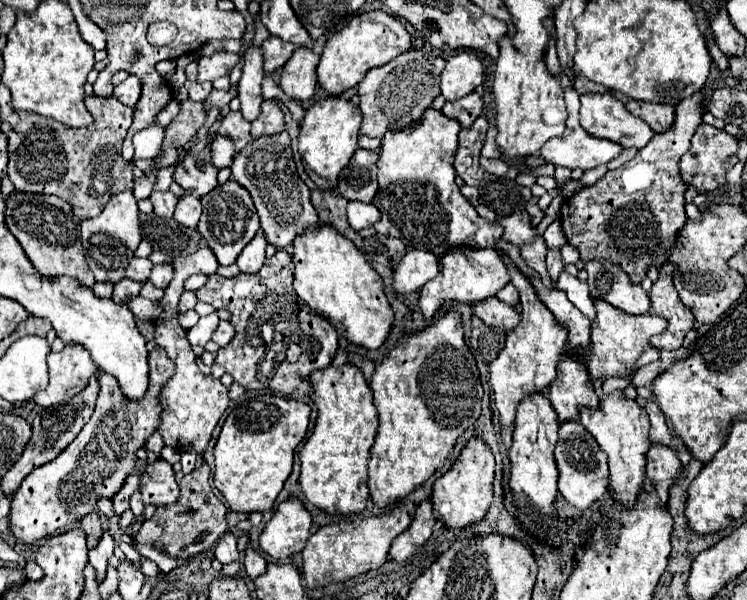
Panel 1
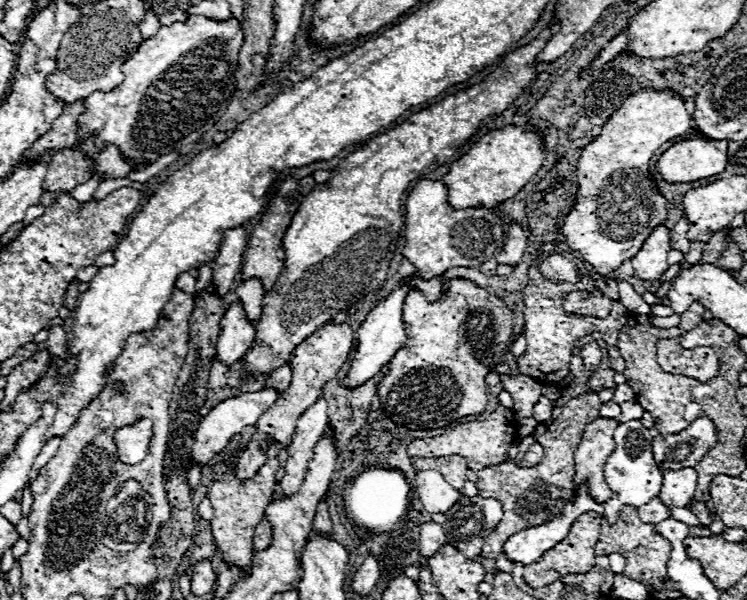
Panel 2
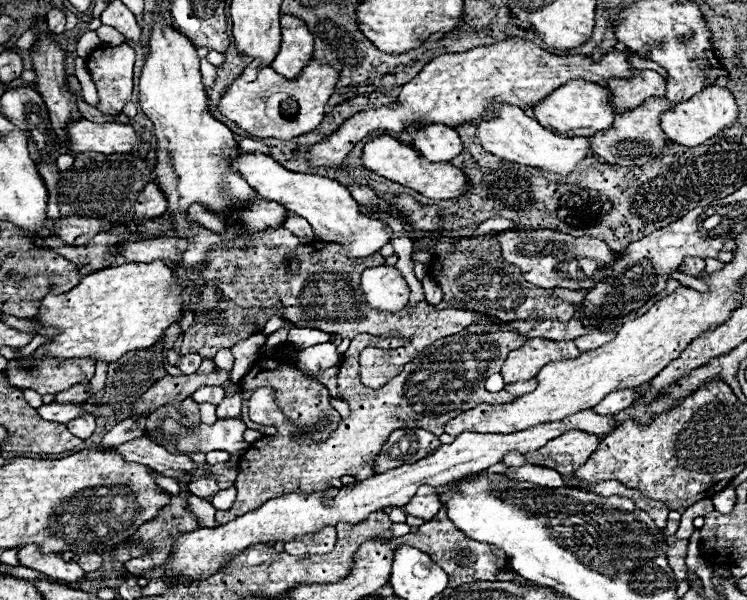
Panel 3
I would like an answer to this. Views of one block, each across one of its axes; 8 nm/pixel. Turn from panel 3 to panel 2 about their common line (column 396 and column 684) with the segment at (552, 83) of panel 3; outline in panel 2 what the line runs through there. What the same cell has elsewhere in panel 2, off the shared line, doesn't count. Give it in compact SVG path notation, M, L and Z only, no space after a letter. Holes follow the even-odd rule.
M646 88L632 96L628 96L622 106L610 116L610 120L604 124L602 134L590 142L578 160L578 198L572 212L566 216L562 232L566 236L566 242L572 250L578 250L582 258L594 266L598 274L614 272L622 262L630 260L640 252L644 240L650 236L650 232L664 224L666 220L666 200L660 192L652 192L654 178L648 172L648 162L664 142L682 136L692 126L692 116L688 114L684 106L684 98L676 96L674 90L654 90Z

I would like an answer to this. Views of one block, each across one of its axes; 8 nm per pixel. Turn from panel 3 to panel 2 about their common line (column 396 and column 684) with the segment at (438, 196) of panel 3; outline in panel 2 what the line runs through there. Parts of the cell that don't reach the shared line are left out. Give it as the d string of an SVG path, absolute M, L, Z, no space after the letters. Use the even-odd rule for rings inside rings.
M690 136L668 148L656 162L656 172L670 184L716 176L726 168L726 140Z

